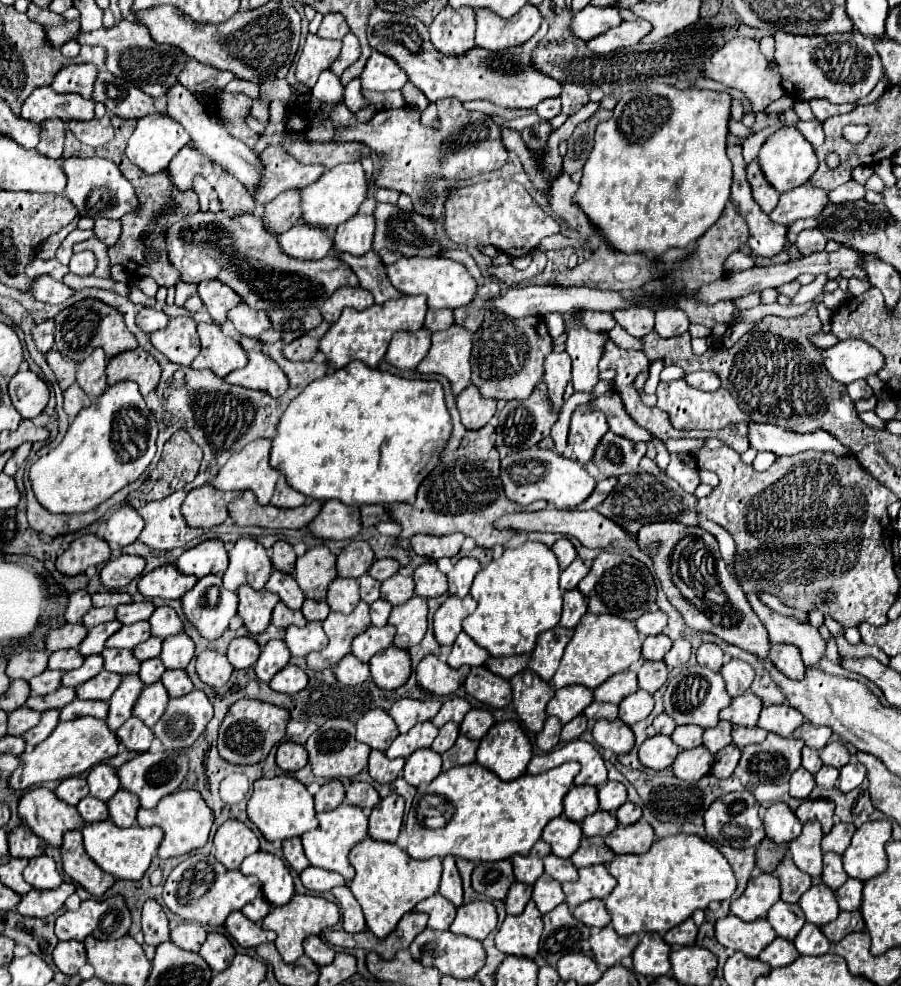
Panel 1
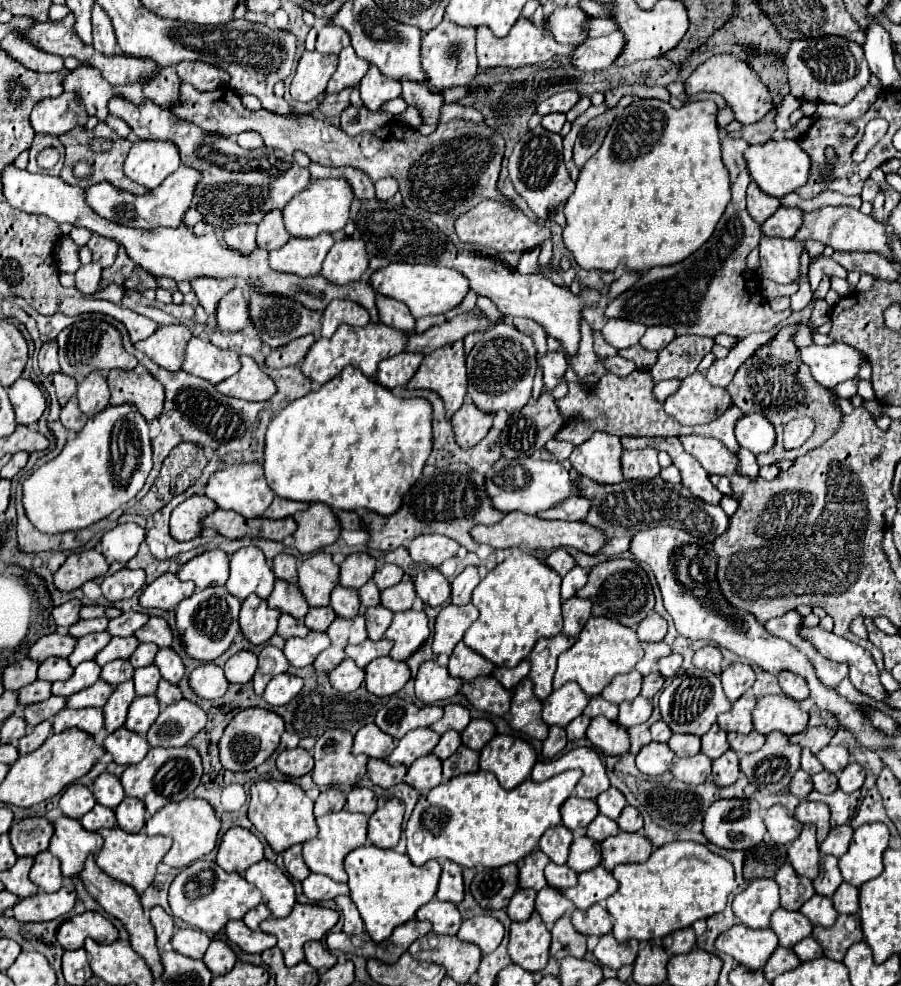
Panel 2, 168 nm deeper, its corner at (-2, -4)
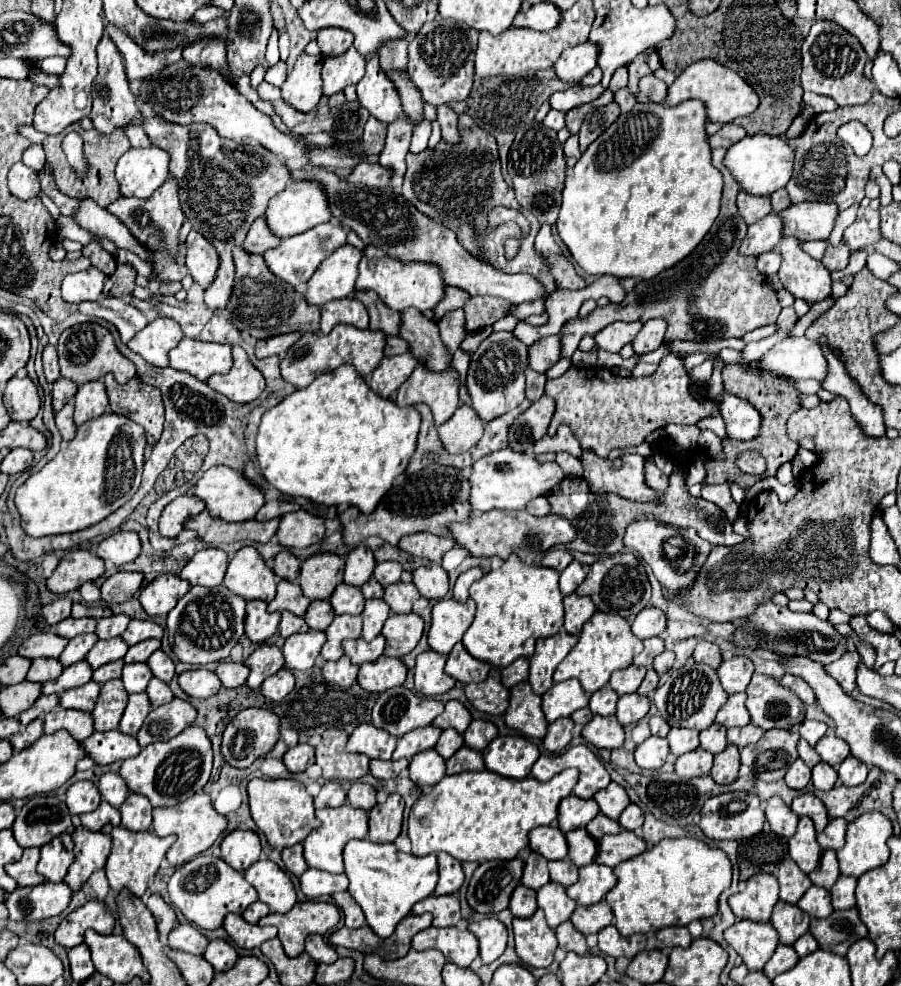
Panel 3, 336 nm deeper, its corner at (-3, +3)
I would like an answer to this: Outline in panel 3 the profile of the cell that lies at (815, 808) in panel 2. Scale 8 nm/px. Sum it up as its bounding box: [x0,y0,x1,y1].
[790,793,828,833]

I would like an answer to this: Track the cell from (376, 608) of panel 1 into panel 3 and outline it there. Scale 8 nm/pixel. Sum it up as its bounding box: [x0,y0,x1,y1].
[362,599,390,641]

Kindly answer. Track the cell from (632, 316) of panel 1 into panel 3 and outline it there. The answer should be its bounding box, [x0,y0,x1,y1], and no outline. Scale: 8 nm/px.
[594,323,642,353]

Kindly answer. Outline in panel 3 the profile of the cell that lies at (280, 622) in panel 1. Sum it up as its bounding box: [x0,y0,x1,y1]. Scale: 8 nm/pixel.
[280,613,310,639]

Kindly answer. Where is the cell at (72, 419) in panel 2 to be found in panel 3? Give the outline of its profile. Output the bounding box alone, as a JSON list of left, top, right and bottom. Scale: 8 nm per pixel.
[56,403,76,441]

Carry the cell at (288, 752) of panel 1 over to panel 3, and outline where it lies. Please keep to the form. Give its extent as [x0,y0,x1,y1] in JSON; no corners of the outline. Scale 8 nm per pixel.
[284,743,314,773]

